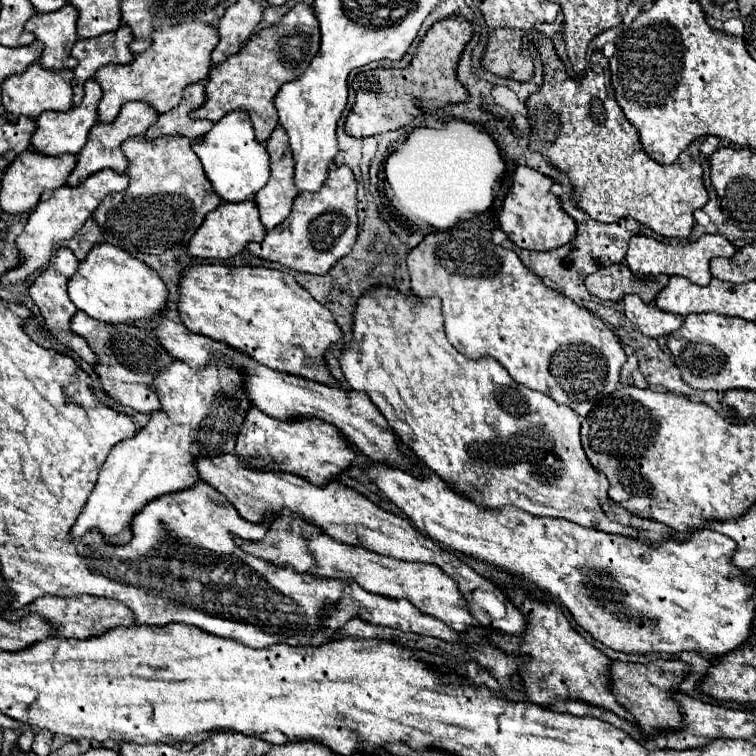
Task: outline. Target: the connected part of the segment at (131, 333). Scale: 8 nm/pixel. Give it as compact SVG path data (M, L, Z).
M81 310L73 316L71 326L73 326L73 332L77 332L79 336L85 336L85 340L97 354L99 364L95 370L101 376L103 390L111 398L145 414L153 414L157 412L157 408L161 410L159 398L151 390L151 382L161 370L171 366L175 358L157 342L155 336L151 336L147 330L133 324L101 324L91 316L85 316L85 312Z

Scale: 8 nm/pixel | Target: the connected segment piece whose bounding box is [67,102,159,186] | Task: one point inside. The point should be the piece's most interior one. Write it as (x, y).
(102, 150)

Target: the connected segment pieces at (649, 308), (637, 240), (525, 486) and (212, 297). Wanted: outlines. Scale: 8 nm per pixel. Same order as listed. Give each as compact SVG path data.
M627 294L623 298L625 316L647 336L647 338L663 338L681 328L683 318L677 314L669 314L659 310L655 304L645 304L635 294Z
M707 234L695 242L689 242L689 244L663 244L663 242L657 242L655 238L649 238L649 236L633 236L629 240L629 250L627 250L625 260L627 260L627 266L631 268L631 272L639 274L639 276L657 276L657 274L683 276L697 286L707 286L713 278L709 272L711 258L733 256L733 254L735 254L735 246L723 236Z
M377 288L373 290L373 294L365 294L361 298L361 304L357 304L357 312L355 312L355 326L353 326L353 340L349 344L349 348L339 356L339 362L341 362L341 368L343 368L343 374L345 374L345 380L347 384L353 388L353 390L361 390L365 392L371 402L381 410L381 414L387 418L389 426L395 430L395 434L409 446L413 448L413 452L417 454L417 458L427 466L431 468L453 492L465 496L467 500L475 502L475 504L481 504L485 508L491 508L491 510L497 510L505 504L513 504L529 514L535 514L535 516L551 516L551 518L565 518L569 522L575 522L575 524L581 524L581 526L587 526L587 528L597 528L601 532L609 532L609 534L621 534L621 536L637 536L641 530L639 528L631 528L631 526L621 526L619 522L611 520L605 510L601 508L603 502L611 504L611 498L609 498L609 482L607 478L603 476L603 472L599 472L591 462L589 458L585 456L583 452L583 446L581 446L581 436L579 436L579 426L581 426L581 420L579 416L571 410L571 408L565 408L561 404L557 404L555 400L551 400L549 396L537 392L537 390L531 390L527 386L519 386L507 372L505 368L501 368L501 364L493 358L481 358L481 360L471 360L467 356L463 356L461 352L457 352L451 342L447 340L445 336L445 330L443 330L443 320L441 320L441 302L437 298L425 298L425 300L419 300L415 296L405 296L397 290L391 290L391 288Z
M199 264L183 272L181 278L181 298L179 298L179 314L183 324L195 332L203 334L209 338L215 338L219 342L227 342L229 346L247 352L253 356L257 362L289 372L299 376L299 366L307 360L313 358L319 366L313 370L313 376L305 376L307 380L323 382L329 386L341 386L339 380L333 378L331 370L327 368L325 354L333 344L339 344L343 340L343 330L335 322L333 314L319 304L309 292L305 292L291 274L265 268L265 266L225 266L225 264Z

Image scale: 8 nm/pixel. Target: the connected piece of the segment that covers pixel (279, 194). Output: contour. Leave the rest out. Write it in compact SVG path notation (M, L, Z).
M275 128L267 140L267 152L271 160L271 178L255 194L253 202L259 208L261 224L265 230L279 226L291 212L291 204L299 194L293 184L293 156L283 128Z

